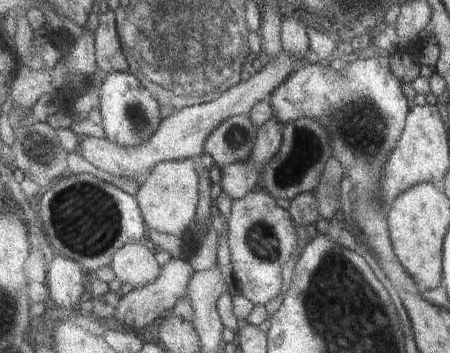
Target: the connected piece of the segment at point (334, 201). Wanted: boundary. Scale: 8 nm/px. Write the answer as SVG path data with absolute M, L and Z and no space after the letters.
M334 156L327 161L323 171L321 182L314 192L319 203L321 216L329 220L340 209L340 183L345 171L340 160Z

